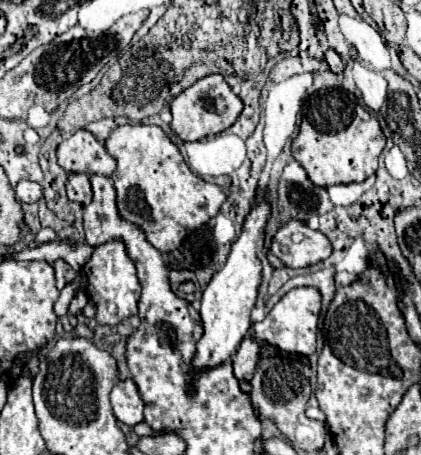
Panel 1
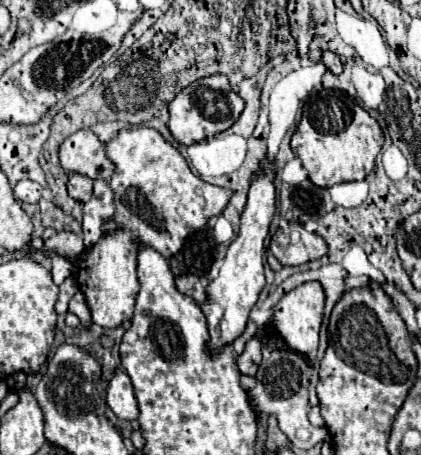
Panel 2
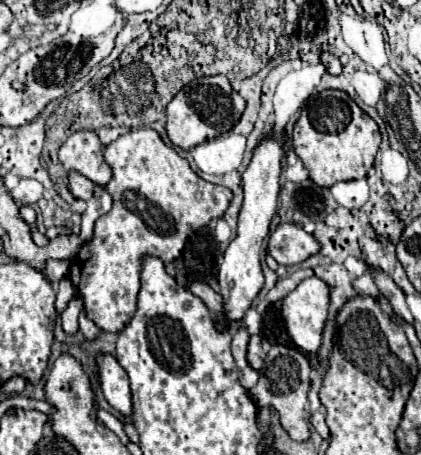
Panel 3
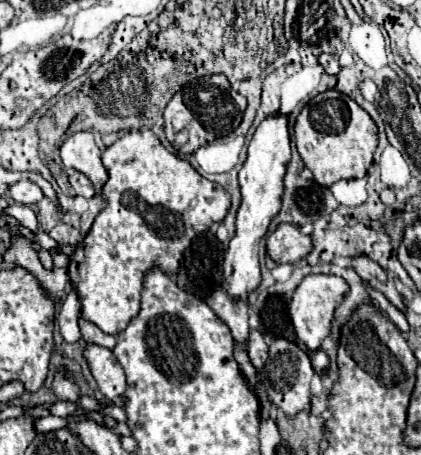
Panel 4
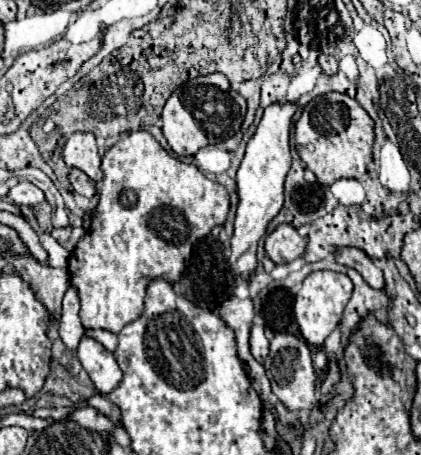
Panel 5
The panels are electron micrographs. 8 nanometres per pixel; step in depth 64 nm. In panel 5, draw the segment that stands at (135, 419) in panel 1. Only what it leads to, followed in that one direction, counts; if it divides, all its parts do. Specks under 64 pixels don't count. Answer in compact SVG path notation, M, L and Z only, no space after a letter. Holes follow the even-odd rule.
M86 334L78 344L78 360L100 394L112 392L122 380L122 370L118 368L114 354L110 354L100 342Z

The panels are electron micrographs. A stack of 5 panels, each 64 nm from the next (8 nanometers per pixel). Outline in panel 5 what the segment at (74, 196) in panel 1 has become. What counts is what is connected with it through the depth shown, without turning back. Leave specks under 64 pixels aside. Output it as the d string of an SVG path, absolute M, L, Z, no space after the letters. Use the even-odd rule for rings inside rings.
M72 168L70 170L70 184L72 184L72 188L74 188L74 192L78 192L78 194L82 194L82 196L86 196L86 198L92 198L94 194L96 194L96 188L94 188L94 182L82 172L82 170L78 170L78 168Z

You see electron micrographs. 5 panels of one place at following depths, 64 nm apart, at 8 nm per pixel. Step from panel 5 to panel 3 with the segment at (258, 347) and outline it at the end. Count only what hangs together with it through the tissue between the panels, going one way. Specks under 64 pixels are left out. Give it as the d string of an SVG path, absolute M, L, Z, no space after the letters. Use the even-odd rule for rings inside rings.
M252 334L250 344L248 344L248 362L250 362L250 366L254 370L260 370L262 364L264 364L264 356L266 356L266 352L262 350L262 338Z

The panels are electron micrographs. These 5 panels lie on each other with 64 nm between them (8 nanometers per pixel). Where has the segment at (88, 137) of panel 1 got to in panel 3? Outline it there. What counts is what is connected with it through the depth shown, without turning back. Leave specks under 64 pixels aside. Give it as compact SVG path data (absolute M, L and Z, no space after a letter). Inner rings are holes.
M74 132L60 148L60 162L66 170L76 170L96 186L106 186L112 178L110 166L102 156L102 142L96 132Z

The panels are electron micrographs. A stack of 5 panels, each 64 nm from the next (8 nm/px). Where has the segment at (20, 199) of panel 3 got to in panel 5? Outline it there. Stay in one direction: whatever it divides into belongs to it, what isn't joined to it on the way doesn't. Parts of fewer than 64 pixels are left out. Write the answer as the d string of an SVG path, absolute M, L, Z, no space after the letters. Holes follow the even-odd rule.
M18 182L8 192L8 198L18 206L38 206L40 202L44 202L44 192L32 182Z

